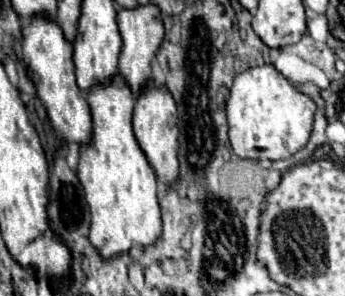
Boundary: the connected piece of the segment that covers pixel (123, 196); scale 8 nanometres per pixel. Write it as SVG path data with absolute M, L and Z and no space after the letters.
M115 74L105 86L87 92L87 104L93 116L93 142L79 148L77 176L81 180L85 200L91 208L89 242L107 260L129 254L133 248L147 248L161 236L161 214L157 202L157 178L139 148L131 114L135 96Z

